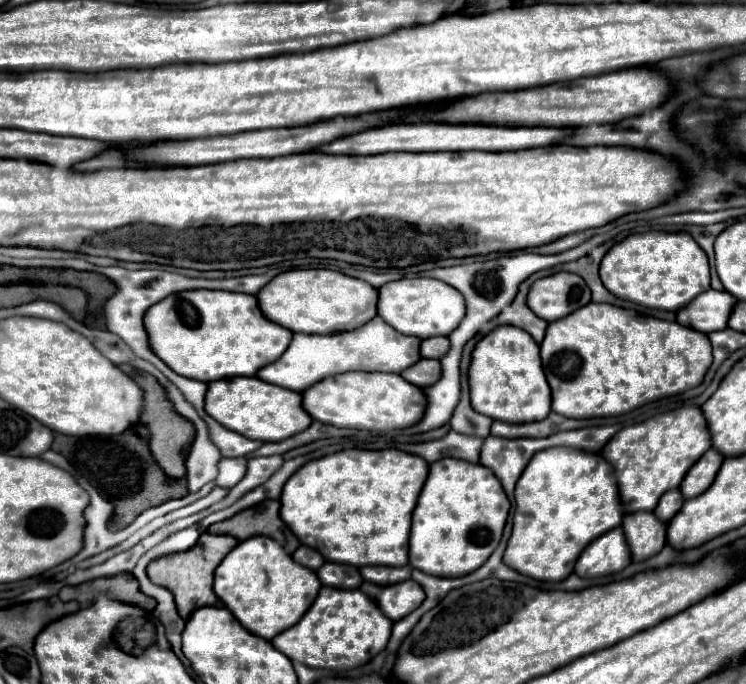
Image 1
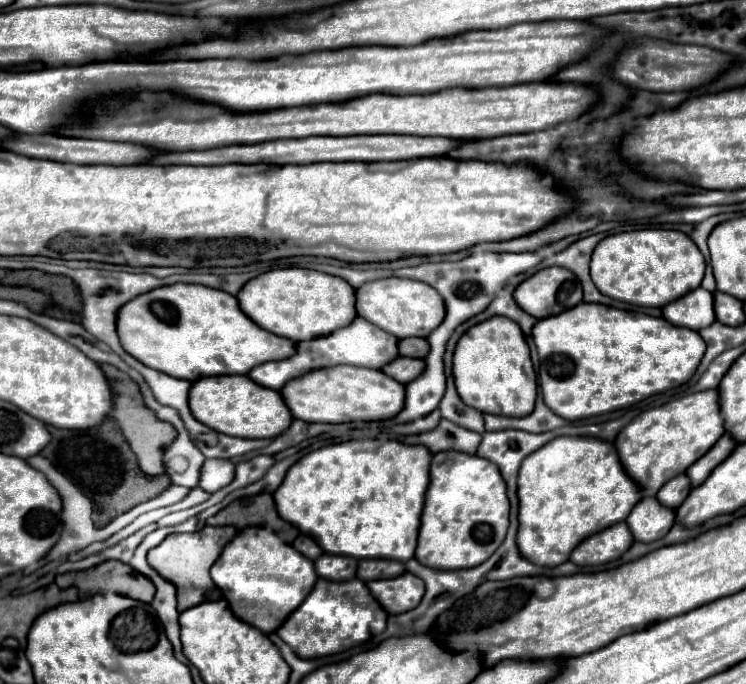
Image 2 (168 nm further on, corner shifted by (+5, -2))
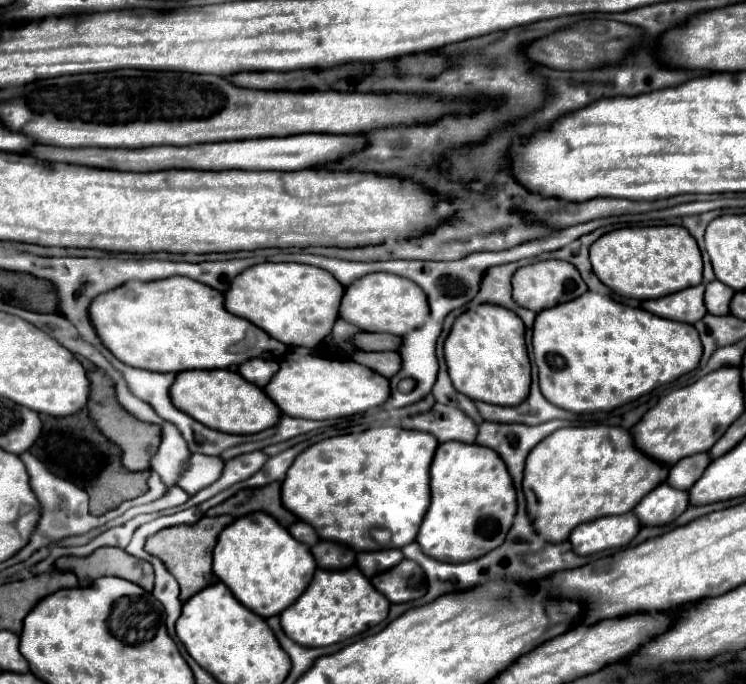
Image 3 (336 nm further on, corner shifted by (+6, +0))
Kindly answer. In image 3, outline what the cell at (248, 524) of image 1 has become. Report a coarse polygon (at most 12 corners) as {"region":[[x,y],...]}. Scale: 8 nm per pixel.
{"region":[[281,483],[243,489],[207,515],[269,511],[283,527],[297,517],[281,505]]}

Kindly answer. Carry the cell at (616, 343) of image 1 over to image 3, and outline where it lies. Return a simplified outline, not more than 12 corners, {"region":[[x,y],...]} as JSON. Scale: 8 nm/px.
{"region":[[587,291],[537,315],[545,399],[611,411],[693,371],[693,325]]}

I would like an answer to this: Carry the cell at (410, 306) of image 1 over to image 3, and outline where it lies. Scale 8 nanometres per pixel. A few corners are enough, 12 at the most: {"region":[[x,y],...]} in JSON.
{"region":[[393,273],[345,289],[339,317],[399,337],[423,325],[423,289]]}

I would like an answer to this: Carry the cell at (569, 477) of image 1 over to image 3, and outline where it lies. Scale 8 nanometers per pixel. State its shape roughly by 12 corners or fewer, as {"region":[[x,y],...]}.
{"region":[[563,427],[529,453],[535,531],[629,513],[669,467],[623,427]]}

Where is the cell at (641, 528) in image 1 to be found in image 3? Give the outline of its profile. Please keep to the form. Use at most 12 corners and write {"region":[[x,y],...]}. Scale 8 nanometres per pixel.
{"region":[[661,483],[633,509],[643,525],[675,521],[689,493]]}

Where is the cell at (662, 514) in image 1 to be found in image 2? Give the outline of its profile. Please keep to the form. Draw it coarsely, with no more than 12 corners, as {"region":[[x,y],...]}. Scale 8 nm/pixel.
{"region":[[686,475],[666,483],[656,499],[664,507],[678,509],[690,493]]}

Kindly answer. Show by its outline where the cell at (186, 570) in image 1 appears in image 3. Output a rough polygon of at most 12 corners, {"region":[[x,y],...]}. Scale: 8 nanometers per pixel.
{"region":[[201,517],[151,535],[181,601],[217,581],[211,555],[233,517]]}

